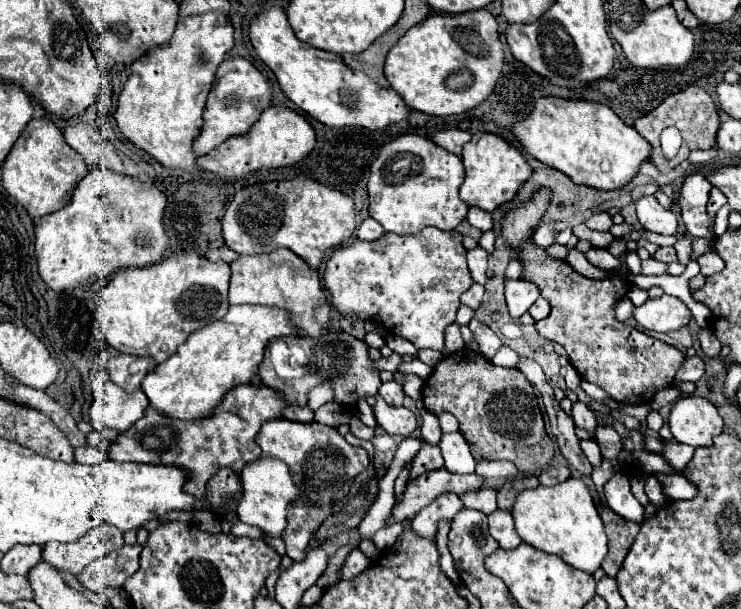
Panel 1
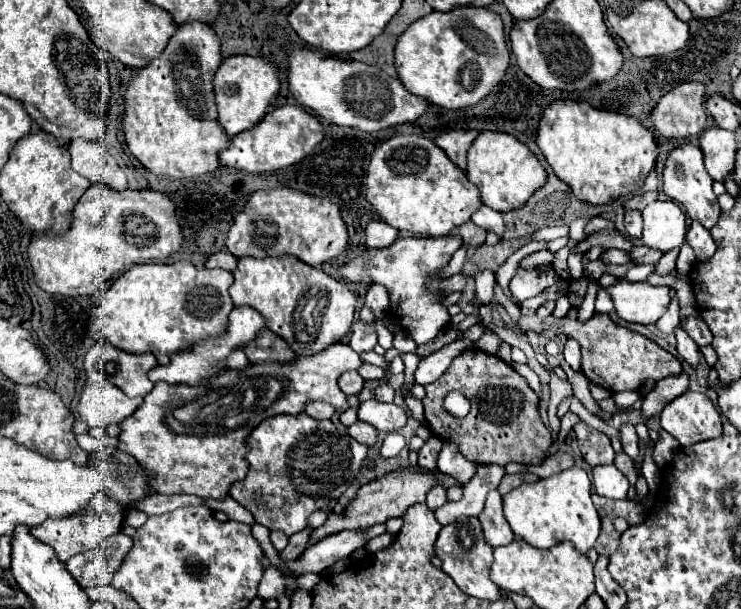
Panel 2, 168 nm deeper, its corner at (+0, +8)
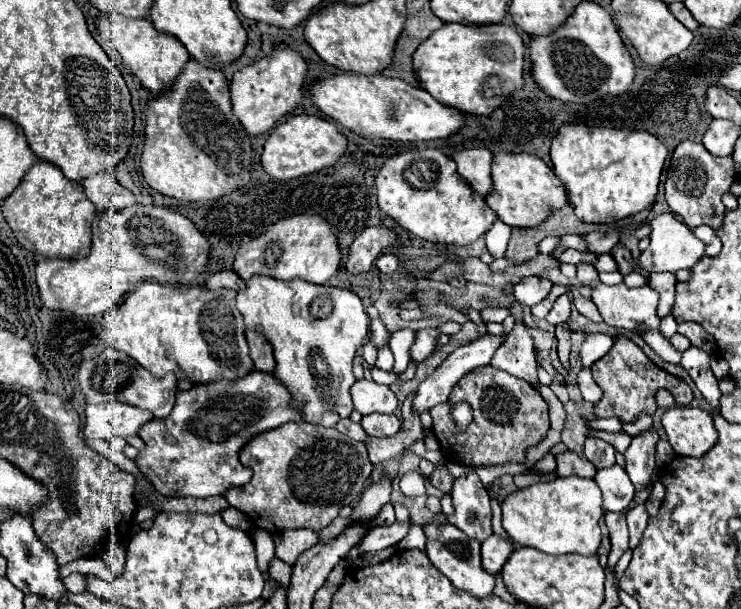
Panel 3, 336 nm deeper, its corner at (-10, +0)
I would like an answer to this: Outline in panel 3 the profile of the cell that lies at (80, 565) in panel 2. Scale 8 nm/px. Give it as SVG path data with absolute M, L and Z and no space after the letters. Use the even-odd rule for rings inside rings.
M72 573L72 575L64 577L64 583L70 589L70 593L86 591L86 575L82 575L82 573Z

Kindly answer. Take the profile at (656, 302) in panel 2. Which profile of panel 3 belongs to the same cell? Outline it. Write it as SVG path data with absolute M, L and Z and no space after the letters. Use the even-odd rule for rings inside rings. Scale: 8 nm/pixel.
M598 283L592 289L592 301L596 303L604 323L622 327L628 331L658 329L658 293L652 287L630 289L626 285L604 285Z

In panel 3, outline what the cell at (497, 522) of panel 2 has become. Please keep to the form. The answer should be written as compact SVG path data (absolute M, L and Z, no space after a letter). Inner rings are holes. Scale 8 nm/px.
M492 533L484 543L482 543L482 563L488 573L500 573L502 565L514 551L514 543L510 537L498 537Z

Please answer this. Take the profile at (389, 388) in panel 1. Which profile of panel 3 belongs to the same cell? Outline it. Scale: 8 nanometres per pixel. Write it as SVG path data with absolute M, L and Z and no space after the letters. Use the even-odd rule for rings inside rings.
M356 381L350 389L354 409L362 415L370 413L394 413L398 407L398 399L388 385L380 385L376 381Z

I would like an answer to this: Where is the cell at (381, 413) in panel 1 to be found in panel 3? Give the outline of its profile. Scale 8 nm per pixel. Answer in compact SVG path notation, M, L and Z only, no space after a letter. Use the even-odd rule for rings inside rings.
M372 413L362 417L362 429L372 435L372 437L392 437L400 431L402 423L396 415L382 415L382 413Z

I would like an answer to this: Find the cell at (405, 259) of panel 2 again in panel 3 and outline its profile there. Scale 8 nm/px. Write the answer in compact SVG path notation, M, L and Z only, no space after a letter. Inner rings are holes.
M428 327L424 331L418 331L416 333L416 341L414 341L412 349L410 349L410 357L416 363L420 363L426 357L430 357L438 347L438 337L440 337L440 331L436 327Z

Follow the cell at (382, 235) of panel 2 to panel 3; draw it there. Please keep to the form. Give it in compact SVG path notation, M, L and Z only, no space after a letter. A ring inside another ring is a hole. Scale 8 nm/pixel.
M384 253L376 259L376 267L382 271L382 273L390 273L390 271L396 271L398 267L398 257L394 253Z

